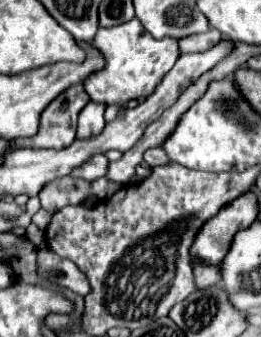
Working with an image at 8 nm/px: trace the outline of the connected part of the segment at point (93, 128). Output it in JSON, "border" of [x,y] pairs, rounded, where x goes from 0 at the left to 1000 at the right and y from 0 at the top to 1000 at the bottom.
{"border":[[[341,306],[310,329],[303,377],[295,377],[295,412],[349,412],[395,389],[395,377],[402,377],[395,329],[402,329],[402,318],[372,318],[372,306]]]}

